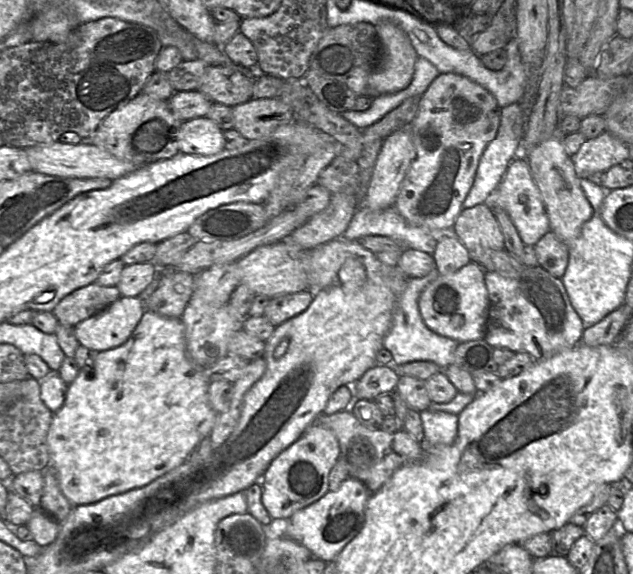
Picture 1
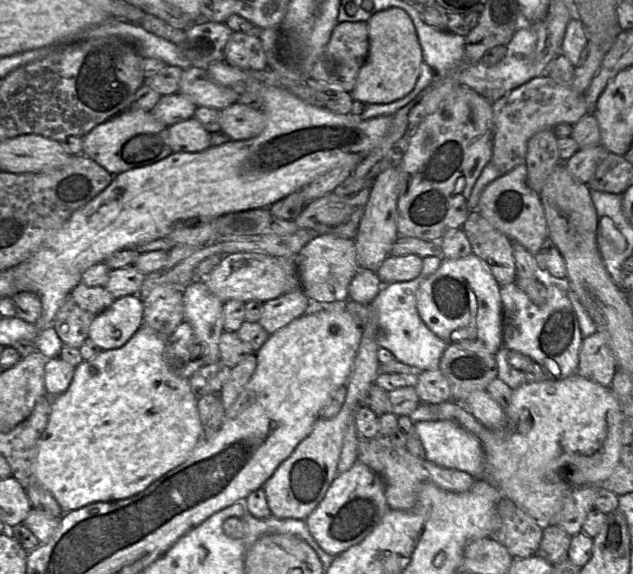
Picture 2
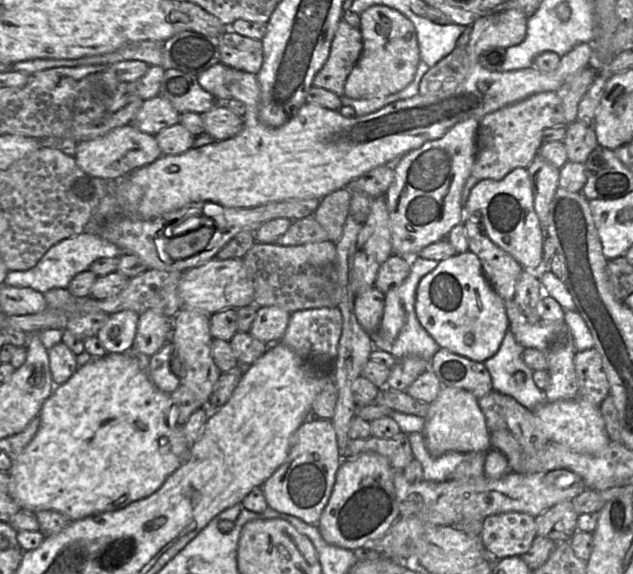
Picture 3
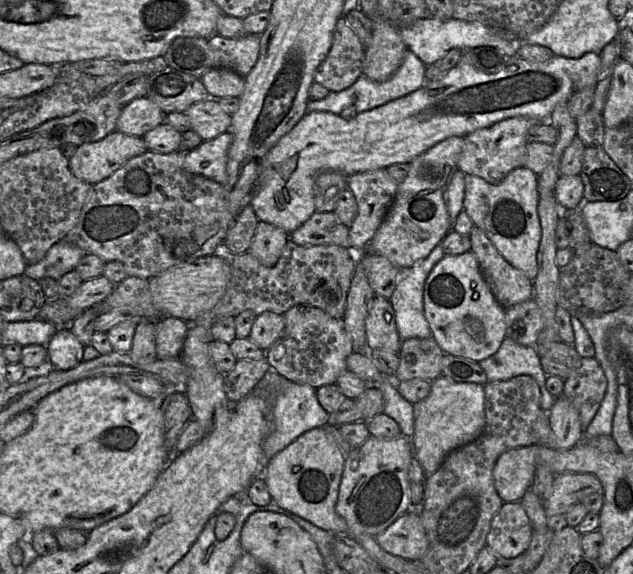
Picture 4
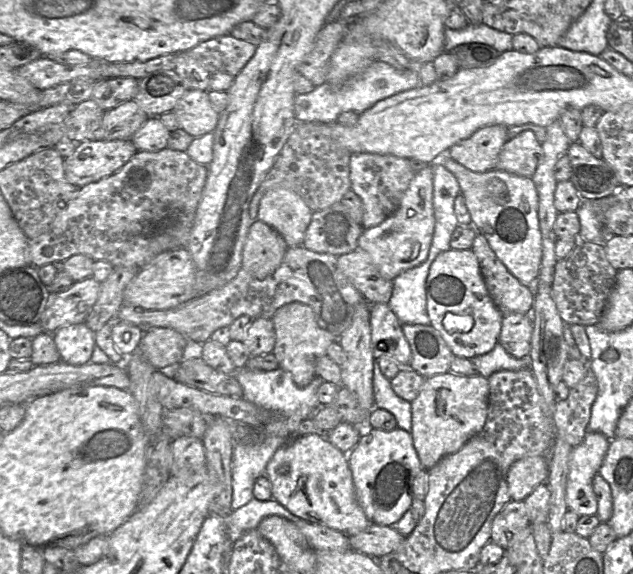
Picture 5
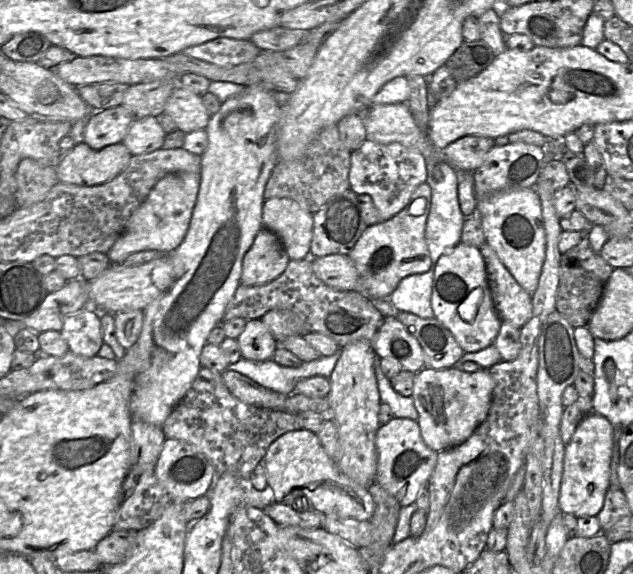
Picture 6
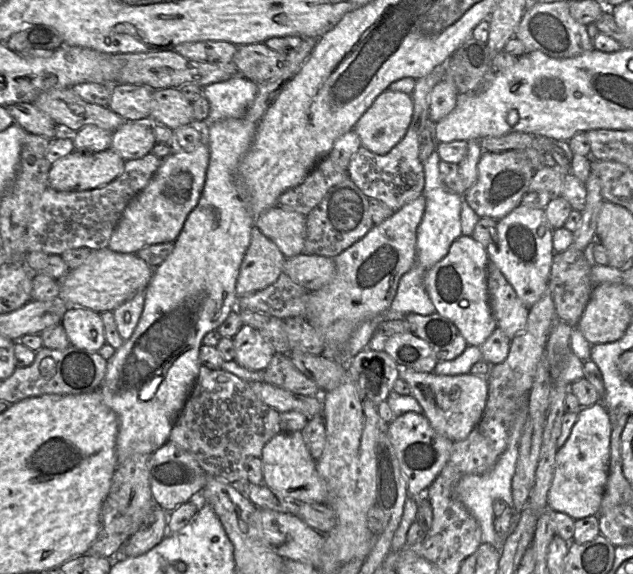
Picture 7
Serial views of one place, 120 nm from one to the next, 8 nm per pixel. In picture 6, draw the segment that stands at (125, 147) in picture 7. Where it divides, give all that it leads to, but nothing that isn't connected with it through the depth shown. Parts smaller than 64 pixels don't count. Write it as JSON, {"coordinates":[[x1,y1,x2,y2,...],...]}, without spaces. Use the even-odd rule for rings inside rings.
{"coordinates":[[156,117,136,118,122,143,132,155,147,154,162,148,164,133]]}

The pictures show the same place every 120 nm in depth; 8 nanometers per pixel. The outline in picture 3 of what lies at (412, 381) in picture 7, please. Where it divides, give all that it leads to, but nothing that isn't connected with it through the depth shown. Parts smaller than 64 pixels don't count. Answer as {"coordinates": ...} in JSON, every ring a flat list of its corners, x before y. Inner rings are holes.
{"coordinates":[[442,386,437,398,429,404,423,433,425,446,437,458,448,452,488,452,492,449,486,419,478,399,470,392]]}

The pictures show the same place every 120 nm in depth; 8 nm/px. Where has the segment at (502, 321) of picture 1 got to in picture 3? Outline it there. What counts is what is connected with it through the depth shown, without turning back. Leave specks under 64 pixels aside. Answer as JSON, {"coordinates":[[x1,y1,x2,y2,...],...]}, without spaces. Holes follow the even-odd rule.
{"coordinates":[[514,299,505,301,506,313,511,331,516,341,524,348,533,348,542,352,548,362,547,372,550,376,549,386,545,390,546,401,572,400,578,395,578,382,574,365,574,357,577,352,573,335,564,320,543,321,530,323,521,312]]}

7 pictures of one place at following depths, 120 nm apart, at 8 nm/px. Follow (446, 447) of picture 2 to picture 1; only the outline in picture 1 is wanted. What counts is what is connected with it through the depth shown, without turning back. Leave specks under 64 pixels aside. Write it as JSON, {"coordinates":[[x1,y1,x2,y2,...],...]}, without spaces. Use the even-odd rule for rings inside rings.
{"coordinates":[[424,410,420,413,424,441,430,445,451,445,458,434,458,415,443,411]]}

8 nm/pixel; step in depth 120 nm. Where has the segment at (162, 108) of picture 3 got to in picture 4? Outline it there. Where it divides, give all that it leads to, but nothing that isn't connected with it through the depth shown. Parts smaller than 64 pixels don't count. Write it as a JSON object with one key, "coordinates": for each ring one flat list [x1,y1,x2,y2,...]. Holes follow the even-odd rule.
{"coordinates":[[141,97,122,107,116,131,142,137,165,121,166,114,148,97]]}

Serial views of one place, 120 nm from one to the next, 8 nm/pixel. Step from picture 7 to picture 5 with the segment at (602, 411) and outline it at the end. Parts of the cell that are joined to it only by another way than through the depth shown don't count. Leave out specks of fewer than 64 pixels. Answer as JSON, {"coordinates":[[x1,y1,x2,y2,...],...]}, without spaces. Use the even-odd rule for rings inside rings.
{"coordinates":[[587,432,581,444,574,447,566,485,566,504,580,517,596,515,597,497,592,480,604,461,610,440,598,432]]}

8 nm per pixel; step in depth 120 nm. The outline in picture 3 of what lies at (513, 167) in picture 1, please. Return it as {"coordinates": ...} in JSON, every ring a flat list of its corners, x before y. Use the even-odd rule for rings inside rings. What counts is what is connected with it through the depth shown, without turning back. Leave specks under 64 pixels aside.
{"coordinates":[[515,168,502,180,480,180,470,192,464,213,465,218,479,222,490,239,524,268,535,272,539,267,543,259,545,236,534,209,534,194,527,168]]}

